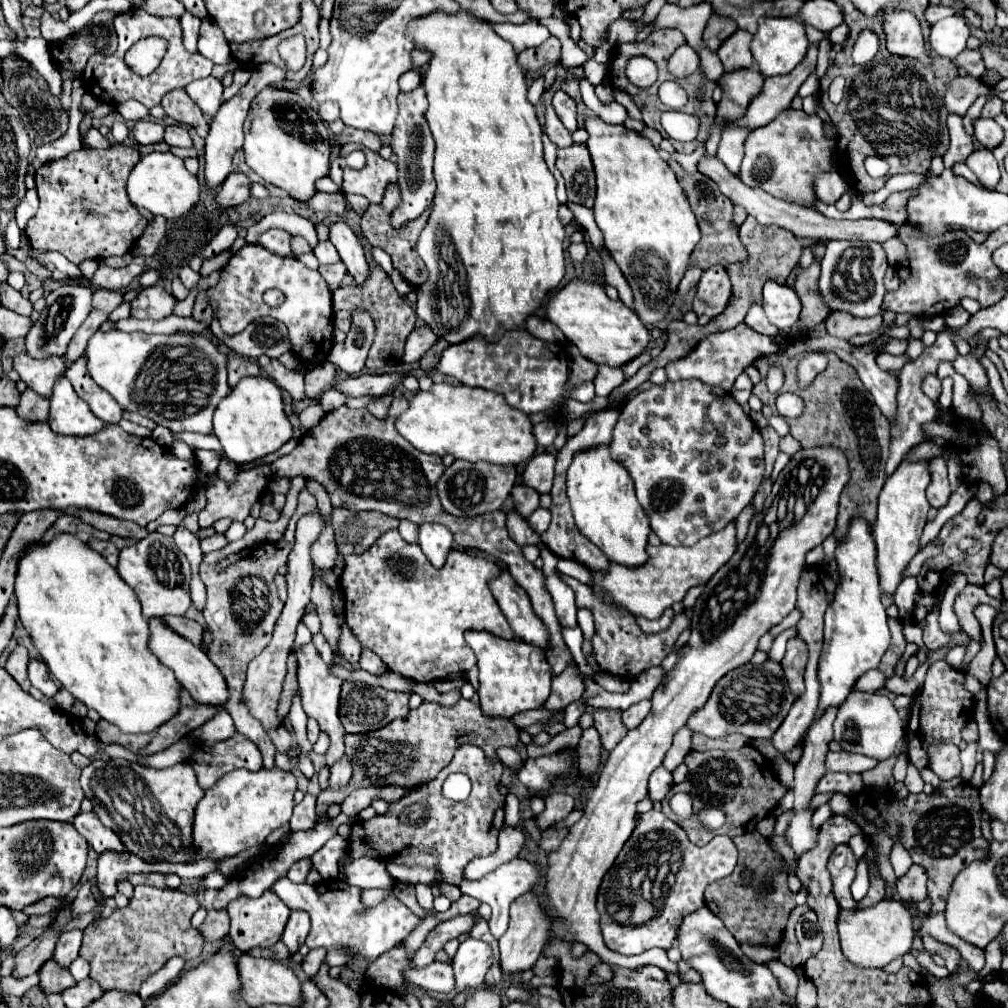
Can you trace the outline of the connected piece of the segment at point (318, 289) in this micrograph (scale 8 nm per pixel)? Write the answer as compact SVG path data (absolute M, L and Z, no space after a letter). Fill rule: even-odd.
M246 244L238 250L230 262L220 270L220 280L216 286L206 290L208 304L216 312L218 322L226 334L242 332L256 318L276 318L280 320L288 332L292 350L306 364L320 364L332 348L332 294L328 284L322 280L318 270L306 268L296 258L284 258L260 244ZM270 288L278 288L284 292L286 302L280 308L270 308L264 304L262 294Z

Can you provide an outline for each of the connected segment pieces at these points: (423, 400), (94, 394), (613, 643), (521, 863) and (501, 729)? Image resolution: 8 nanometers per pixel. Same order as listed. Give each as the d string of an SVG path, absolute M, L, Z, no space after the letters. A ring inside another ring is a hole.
M432 384L426 392L418 390L408 402L408 408L396 416L396 430L424 454L452 454L454 458L470 462L486 460L492 464L520 464L530 460L536 452L532 422L524 412L508 408L504 396L498 392L470 386Z
M80 356L66 372L66 378L72 382L76 394L90 406L90 410L108 424L118 424L122 420L122 408L104 392L86 370L86 356Z
M562 576L562 580L574 590L576 594L576 604L578 606L586 606L592 610L594 614L594 620L596 620L596 634L592 638L592 656L596 660L596 664L600 666L602 672L606 674L612 674L612 676L620 676L620 678L626 678L626 680L634 680L642 670L648 670L655 666L660 666L660 662L670 654L674 642L678 640L678 636L690 628L690 618L682 612L682 614L676 614L672 624L658 632L658 634L644 634L640 630L640 626L636 624L634 616L624 610L624 608L618 608L618 606L608 606L604 604L598 596L594 596L592 588L588 588L586 584L578 582L576 578L570 578L570 576Z
M516 858L516 860L508 862L508 864L498 866L496 870L492 870L490 874L482 876L476 882L462 880L458 884L458 888L462 890L462 894L478 898L480 902L486 902L492 908L492 918L488 920L488 926L490 926L490 934L498 940L506 932L506 926L508 926L508 908L510 908L510 902L514 902L518 896L522 896L530 888L534 888L534 884L538 882L538 878L540 878L540 872L538 872L536 864L532 864L528 860L522 860L522 858Z
M458 700L454 706L442 706L438 702L422 702L418 710L410 710L406 718L398 718L388 726L366 732L346 734L346 756L356 762L354 778L340 790L324 790L318 800L342 802L352 790L364 786L416 786L438 776L438 772L452 762L452 756L462 744L480 746L488 758L496 758L496 748L514 746L518 742L518 728L504 718L488 718L480 706L472 700Z

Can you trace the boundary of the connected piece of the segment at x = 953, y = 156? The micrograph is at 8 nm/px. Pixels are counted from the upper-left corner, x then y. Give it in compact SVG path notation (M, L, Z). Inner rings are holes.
M950 114L948 116L948 130L950 130L950 148L942 157L945 168L952 168L956 162L964 162L972 150L974 150L974 140L970 134L966 134L962 116Z

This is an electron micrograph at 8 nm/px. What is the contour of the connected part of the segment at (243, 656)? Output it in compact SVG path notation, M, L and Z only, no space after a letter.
M302 490L298 496L298 508L284 532L284 536L274 544L274 546L264 546L264 544L254 544L242 552L236 552L224 560L218 560L216 564L200 564L198 576L206 586L206 610L204 610L204 620L206 628L210 632L210 644L208 644L208 658L216 664L216 668L224 674L228 680L228 688L232 690L232 700L228 700L228 712L234 718L236 730L244 736L248 736L262 752L264 756L264 768L274 766L274 744L262 724L248 712L248 708L242 704L242 688L246 680L246 668L248 664L270 644L274 624L282 612L282 602L278 598L276 586L274 586L274 576L282 564L286 564L288 554L294 546L294 528L296 522L312 514L316 510L316 498L308 492Z

